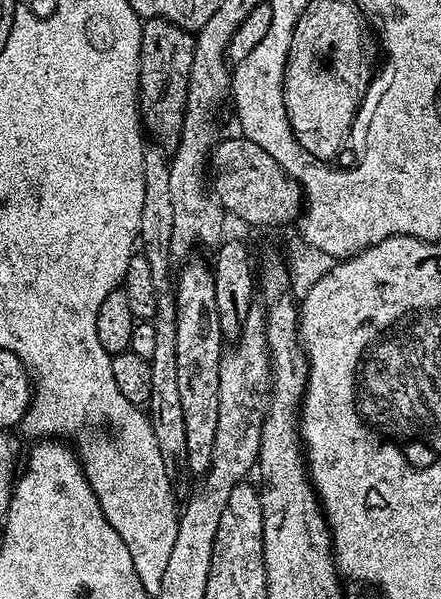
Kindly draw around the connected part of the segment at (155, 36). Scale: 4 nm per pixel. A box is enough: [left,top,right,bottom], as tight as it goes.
[139,17,195,151]

